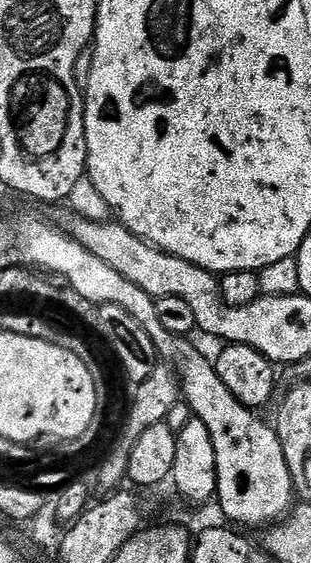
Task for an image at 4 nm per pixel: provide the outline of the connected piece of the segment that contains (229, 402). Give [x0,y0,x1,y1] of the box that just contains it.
[16,219,295,528]

